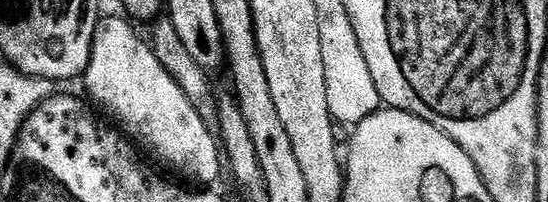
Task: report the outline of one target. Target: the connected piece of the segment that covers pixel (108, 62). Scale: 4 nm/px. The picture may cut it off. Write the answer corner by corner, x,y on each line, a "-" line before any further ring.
129,18
106,19
98,24
94,34
94,44
90,54
90,64
84,76
86,91
102,107
107,107
131,136
138,135
137,142
151,147
166,163
171,163
182,175
195,179
198,185
214,185
218,174
224,169
224,155
220,150
215,132
210,132
208,124
202,120
200,112
194,108
195,100
187,95
185,89
173,77
169,68
158,59
153,46
134,32
135,24

